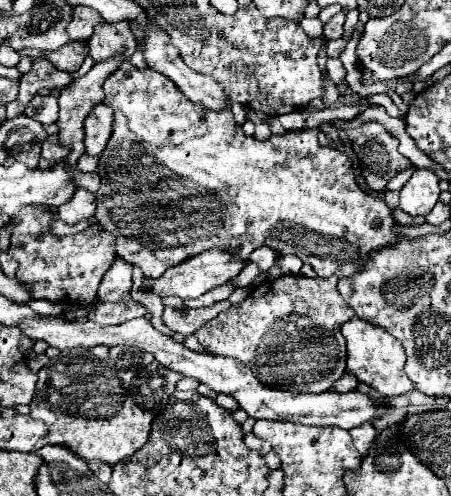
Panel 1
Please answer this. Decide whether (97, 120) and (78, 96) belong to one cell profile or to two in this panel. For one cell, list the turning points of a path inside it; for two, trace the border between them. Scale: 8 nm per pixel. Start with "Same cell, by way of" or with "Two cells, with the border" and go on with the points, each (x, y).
Two cells, with the border (86, 153), (82, 125), (89, 112), (92, 112), (92, 109), (94, 109), (94, 105), (103, 101)

